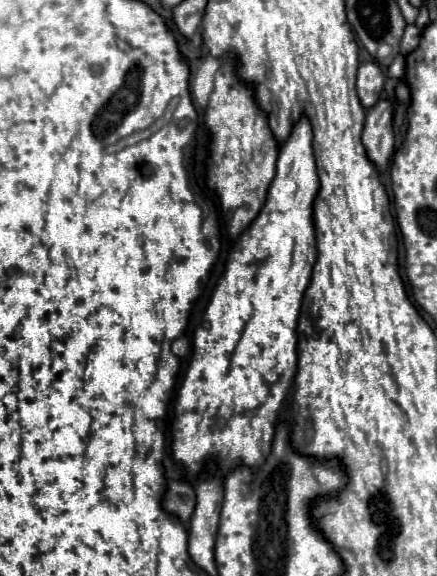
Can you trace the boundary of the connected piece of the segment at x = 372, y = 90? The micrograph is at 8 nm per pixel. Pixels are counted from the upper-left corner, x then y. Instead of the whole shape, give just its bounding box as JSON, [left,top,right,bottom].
[357,63,385,109]

